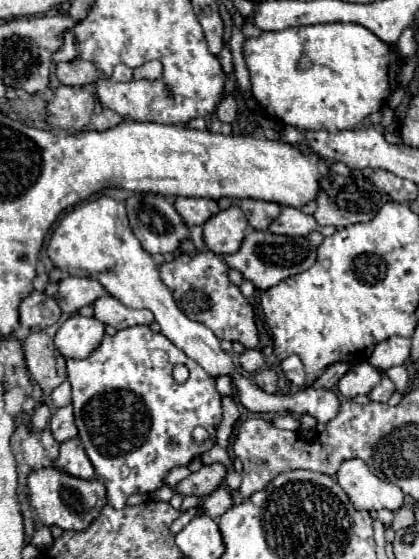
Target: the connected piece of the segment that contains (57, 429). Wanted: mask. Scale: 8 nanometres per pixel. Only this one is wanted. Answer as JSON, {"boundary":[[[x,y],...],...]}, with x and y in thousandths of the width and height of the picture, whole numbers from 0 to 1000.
{"boundary":[[[148,728],[138,732],[124,750],[119,750],[119,771],[129,778],[134,789],[162,789],[162,785],[177,785],[186,778],[186,767],[181,767],[181,757],[177,757],[177,742],[172,742],[172,728]]]}

